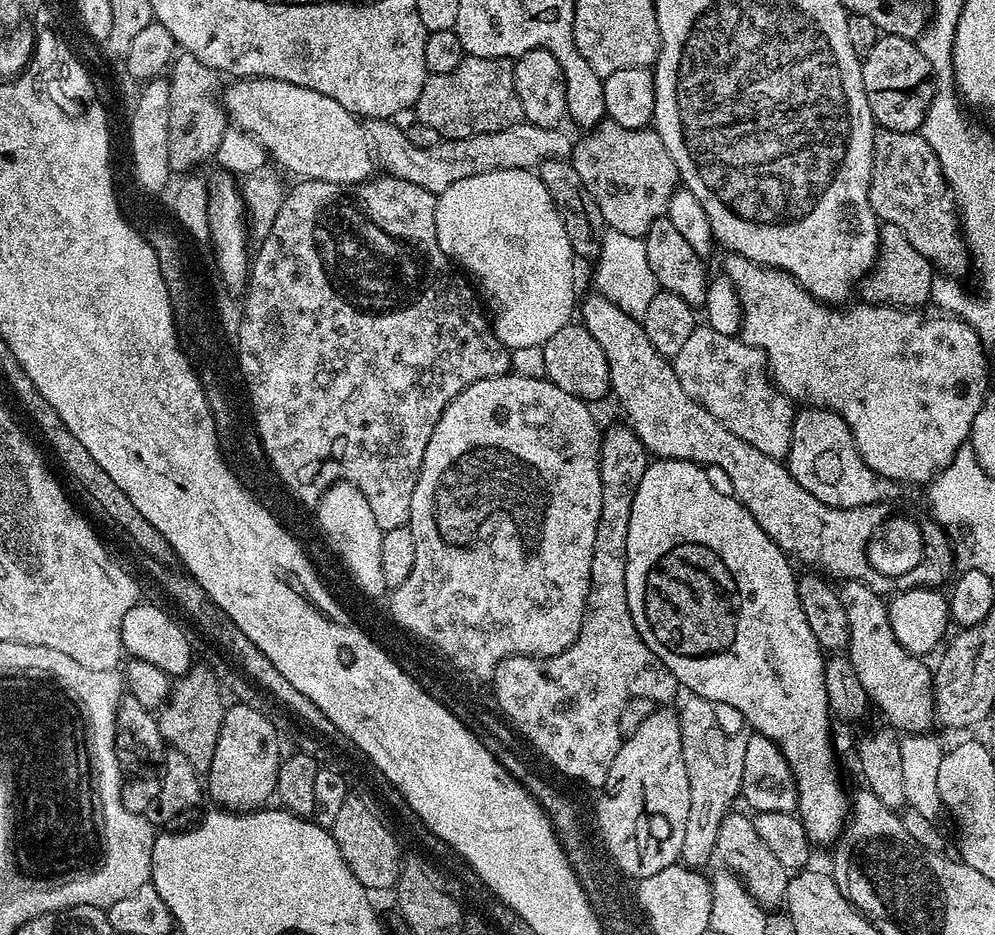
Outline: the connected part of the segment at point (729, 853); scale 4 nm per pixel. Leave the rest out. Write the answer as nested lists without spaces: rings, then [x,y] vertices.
[[[729,811],[728,815],[722,818],[718,826],[718,836],[716,838],[715,859],[730,872],[735,872],[740,878],[744,891],[765,910],[781,907],[784,904],[784,895],[788,889],[788,878],[790,869],[782,866],[778,858],[774,858],[774,853],[758,838],[754,831],[752,816]]]

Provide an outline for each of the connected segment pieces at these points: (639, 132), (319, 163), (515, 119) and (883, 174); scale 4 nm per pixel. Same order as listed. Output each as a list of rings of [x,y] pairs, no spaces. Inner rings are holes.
[[[607,118],[601,120],[595,128],[587,129],[581,136],[584,137],[577,144],[575,141],[571,145],[570,162],[574,170],[578,170],[582,186],[590,198],[594,198],[605,225],[613,232],[644,237],[652,223],[667,213],[668,202],[678,187],[678,173],[674,158],[670,158],[670,150],[662,146],[662,138],[651,127],[627,128]]]
[[[261,76],[236,78],[228,83],[222,88],[225,116],[235,127],[256,139],[267,155],[281,164],[279,167],[285,173],[293,172],[296,178],[305,180],[322,180],[339,184],[360,184],[373,175],[374,157],[368,143],[365,125],[353,116],[350,110],[346,110],[346,106],[338,106],[334,98],[326,98],[326,94],[318,94],[318,90],[310,90],[306,86],[294,86],[285,80]]]
[[[465,55],[460,65],[446,74],[432,74],[414,105],[415,119],[434,126],[440,137],[461,140],[474,134],[509,128],[524,120],[522,102],[514,90],[513,61]]]
[[[877,131],[872,139],[872,177],[868,202],[877,221],[893,224],[906,234],[910,246],[922,254],[937,273],[964,278],[970,272],[968,244],[958,223],[958,209],[934,150],[920,132]]]

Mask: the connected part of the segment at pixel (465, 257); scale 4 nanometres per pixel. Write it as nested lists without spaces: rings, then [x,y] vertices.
[[[495,168],[494,170],[486,170],[482,174],[474,174],[468,178],[458,178],[458,182],[446,186],[446,190],[437,195],[436,237],[438,238],[438,246],[446,253],[449,261],[456,266],[461,264],[469,272],[467,275],[474,281],[479,295],[490,313],[492,330],[505,348],[509,350],[515,350],[515,348],[539,349],[548,338],[553,337],[558,330],[562,329],[573,319],[574,309],[578,304],[576,276],[572,273],[574,253],[570,246],[570,238],[566,238],[566,226],[562,226],[562,218],[550,198],[550,190],[546,190],[546,186],[541,182],[539,175],[535,171],[527,168]]]

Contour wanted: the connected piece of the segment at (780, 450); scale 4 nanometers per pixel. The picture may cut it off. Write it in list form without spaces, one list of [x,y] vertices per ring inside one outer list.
[[[697,326],[671,365],[678,374],[678,382],[682,382],[682,390],[710,410],[710,414],[738,434],[738,438],[750,442],[750,446],[767,456],[780,458],[787,453],[792,441],[794,408],[770,383],[765,372],[764,354],[759,348],[751,348],[736,336]]]

